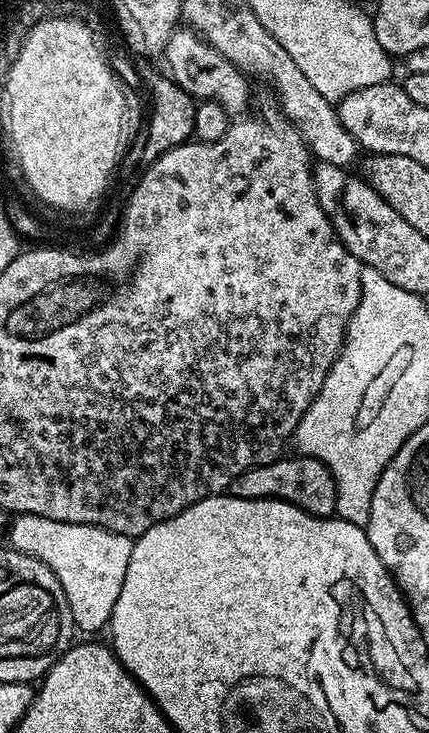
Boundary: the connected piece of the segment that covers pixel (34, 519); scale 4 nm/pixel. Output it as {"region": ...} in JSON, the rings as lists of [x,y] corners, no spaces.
{"region":[[[26,512],[15,517],[8,536],[11,547],[18,552],[25,552],[27,556],[37,556],[43,564],[48,564],[50,570],[58,578],[58,582],[64,580],[62,590],[68,588],[66,602],[72,607],[72,623],[77,629],[84,632],[94,632],[106,624],[106,620],[100,616],[100,610],[104,604],[100,600],[108,600],[107,603],[115,603],[118,594],[122,594],[122,582],[126,578],[126,570],[130,566],[130,554],[132,553],[133,537],[127,536],[124,532],[111,532],[100,524],[81,524],[68,520],[56,520],[55,515],[35,516],[33,512]]]}

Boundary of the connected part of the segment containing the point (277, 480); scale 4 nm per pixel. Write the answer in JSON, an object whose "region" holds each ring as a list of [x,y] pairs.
{"region":[[[307,454],[284,459],[258,464],[241,473],[234,486],[235,495],[247,500],[284,500],[311,516],[331,517],[336,511],[336,480],[331,468],[323,460]]]}

